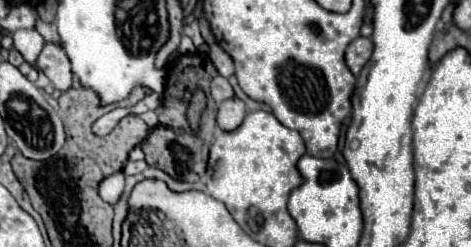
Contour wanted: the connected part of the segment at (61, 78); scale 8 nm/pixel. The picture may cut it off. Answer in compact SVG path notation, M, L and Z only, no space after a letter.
M49 42L37 58L37 68L55 84L57 90L65 92L65 90L71 88L73 72L71 72L69 58L67 58L65 50L61 48L61 44Z

